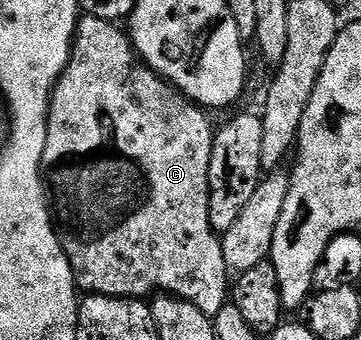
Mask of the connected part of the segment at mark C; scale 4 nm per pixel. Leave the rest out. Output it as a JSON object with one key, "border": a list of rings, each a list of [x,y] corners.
{"border":[[[81,16],[76,23],[72,51],[68,54],[68,65],[60,72],[60,77],[57,78],[48,98],[48,130],[40,159],[40,175],[52,215],[52,227],[56,230],[56,238],[60,240],[62,251],[68,256],[72,276],[85,294],[144,299],[153,291],[159,291],[161,294],[189,301],[194,307],[198,307],[201,315],[212,319],[218,311],[222,311],[222,307],[230,297],[230,274],[224,268],[221,238],[212,230],[212,225],[208,221],[208,168],[212,154],[214,125],[208,122],[209,114],[201,106],[195,101],[188,100],[175,85],[165,81],[159,73],[144,64],[129,34],[125,30],[123,33],[120,28],[119,24],[106,19]]]}

